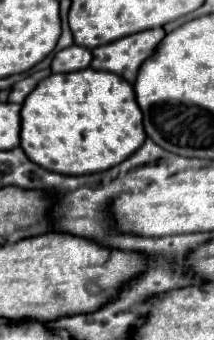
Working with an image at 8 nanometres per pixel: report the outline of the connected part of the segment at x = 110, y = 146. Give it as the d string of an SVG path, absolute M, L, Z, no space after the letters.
M85 68L69 74L51 74L37 84L21 108L21 148L29 160L59 174L93 174L109 170L141 148L145 138L143 114L135 100L133 86L127 80L121 80L121 76L113 76L113 72Z

